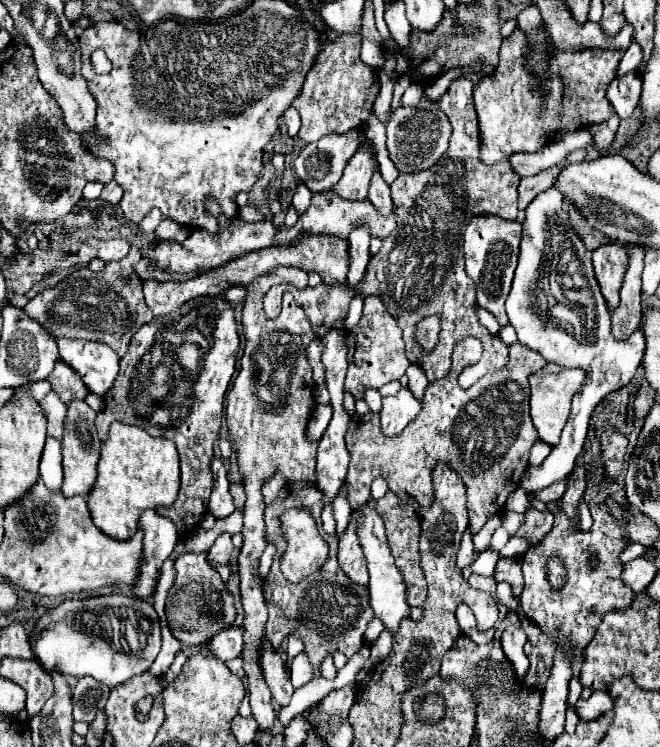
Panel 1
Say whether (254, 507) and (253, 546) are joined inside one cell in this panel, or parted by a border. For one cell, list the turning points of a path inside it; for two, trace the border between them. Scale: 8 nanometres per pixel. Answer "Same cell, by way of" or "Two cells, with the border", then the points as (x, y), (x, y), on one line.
Same cell, by way of (257, 534)

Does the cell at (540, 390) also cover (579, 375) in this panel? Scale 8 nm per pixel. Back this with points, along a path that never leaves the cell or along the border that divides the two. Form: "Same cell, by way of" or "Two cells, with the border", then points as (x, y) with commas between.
Same cell, by way of (559, 384)

